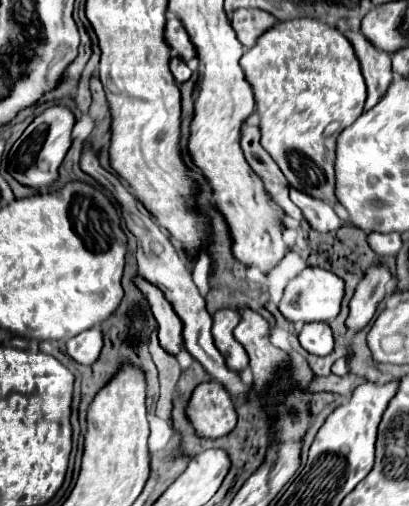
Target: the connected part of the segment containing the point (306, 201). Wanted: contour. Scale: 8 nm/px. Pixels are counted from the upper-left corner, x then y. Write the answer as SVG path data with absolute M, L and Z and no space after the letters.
M291 188L289 196L291 196L293 204L299 206L299 210L303 212L303 218L309 222L309 226L317 232L337 232L343 226L353 226L349 220L341 220L329 204L315 200L315 198L307 196L305 192Z

